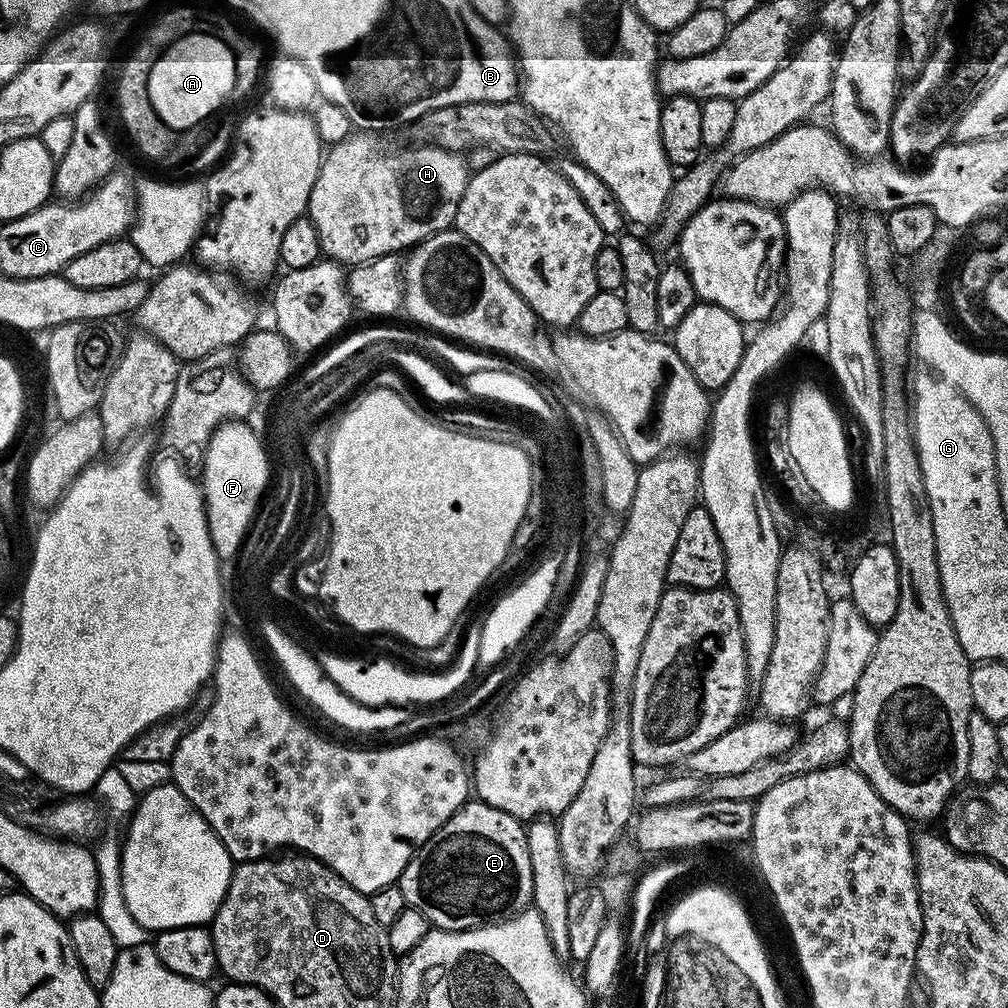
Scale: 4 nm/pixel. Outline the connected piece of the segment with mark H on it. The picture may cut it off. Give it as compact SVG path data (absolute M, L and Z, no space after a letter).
M360 130L331 145L321 159L314 190L310 190L306 215L318 230L321 253L344 266L365 264L381 255L380 236L376 232L404 232L408 250L434 234L445 232L455 225L458 202L466 194L470 168L461 153L448 152L435 144L413 142L408 144L409 148L391 152L386 145L380 145L380 138Z

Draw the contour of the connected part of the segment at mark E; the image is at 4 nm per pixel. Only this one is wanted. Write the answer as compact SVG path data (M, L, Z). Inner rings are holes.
M479 798L469 799L426 843L416 849L416 855L410 858L406 870L402 870L398 883L408 907L422 910L432 928L447 932L480 928L483 924L507 920L525 911L534 890L525 829L525 825L510 814L485 804Z

